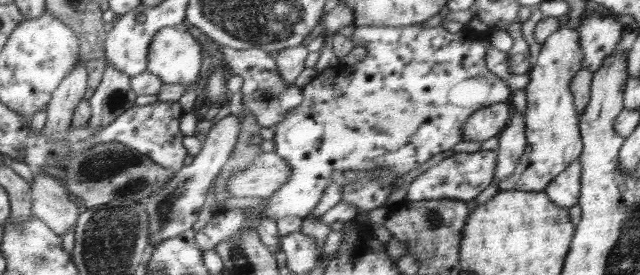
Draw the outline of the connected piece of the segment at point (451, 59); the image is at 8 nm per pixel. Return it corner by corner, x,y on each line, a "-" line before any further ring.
416,23
413,26
355,26
354,33
351,40
355,46
366,48
366,57
359,61
359,63
353,66
346,66
344,64
336,64
334,67
325,69
317,74
317,76
302,87
305,99
301,105
298,105
297,109
290,110
285,121
282,121
281,125
274,127
274,137
271,139
276,143
274,153
279,155
293,168
293,175
290,177
290,181
286,182
286,185
282,185
281,189
278,189
277,193
272,194
269,198
264,199
264,207
255,210
247,209
230,209
221,210
218,213
214,213
212,219
206,223
204,229
195,231
194,242
196,246
202,251
214,250
217,246
221,245
227,240
238,238
242,235
242,229
246,230
255,229
256,225
262,220
269,218
279,221
288,215
294,215
302,219
307,218
318,206
318,202
321,201
322,195
328,189
330,183
338,183
341,188
348,183
352,183
354,179
362,177
364,173
368,171
378,169
388,169
392,173
396,173
398,176
402,176
412,169
416,169
425,161
428,161
430,157
434,157
436,153
442,153
442,151
448,151
453,149
457,143
463,140
463,127
466,125
466,121
469,121
470,115
476,113
478,110
486,106
492,106
494,103
509,101
512,97
512,88
503,80
501,76
494,74
486,66
486,53
488,53
488,43
490,39
494,39
494,35
470,29
466,27
457,33
448,33
446,37
446,29
442,29
442,25
437,27
424,27
424,24

